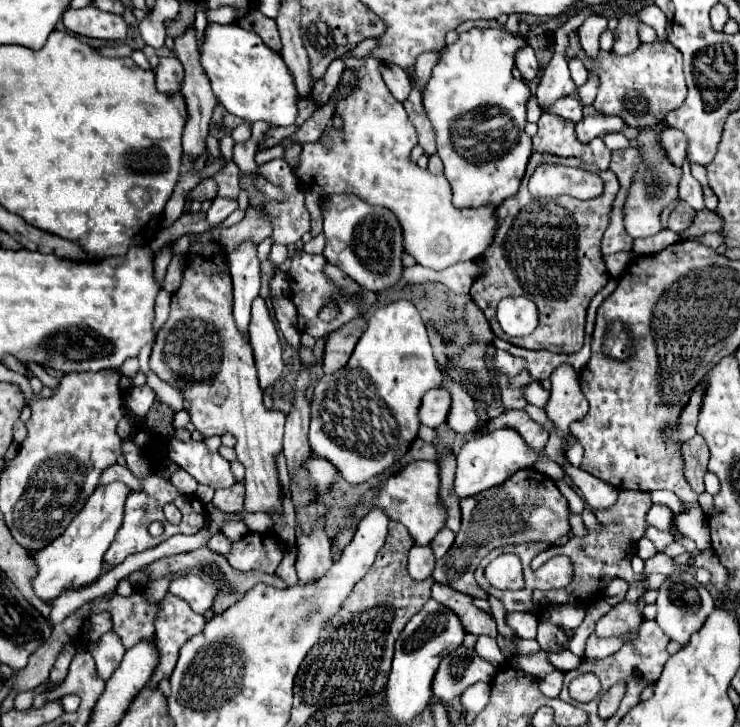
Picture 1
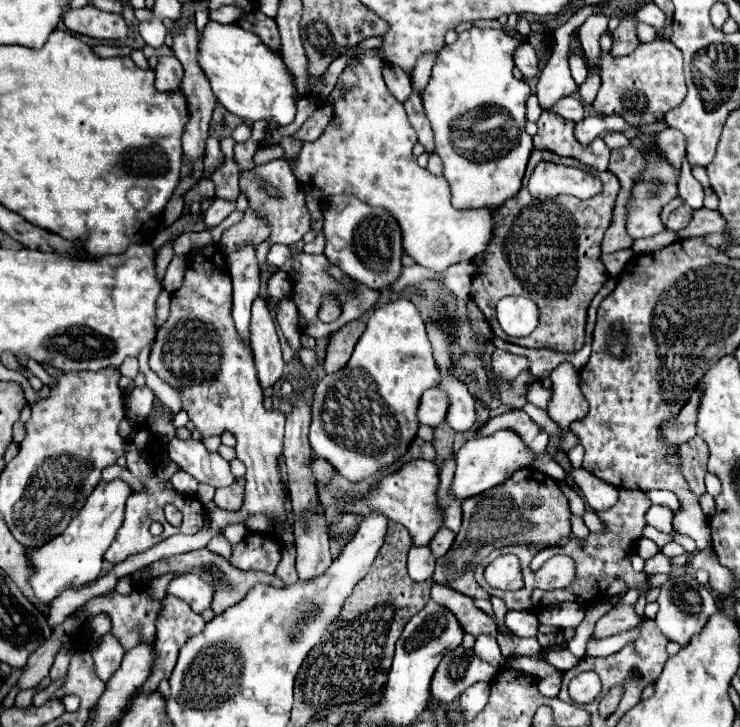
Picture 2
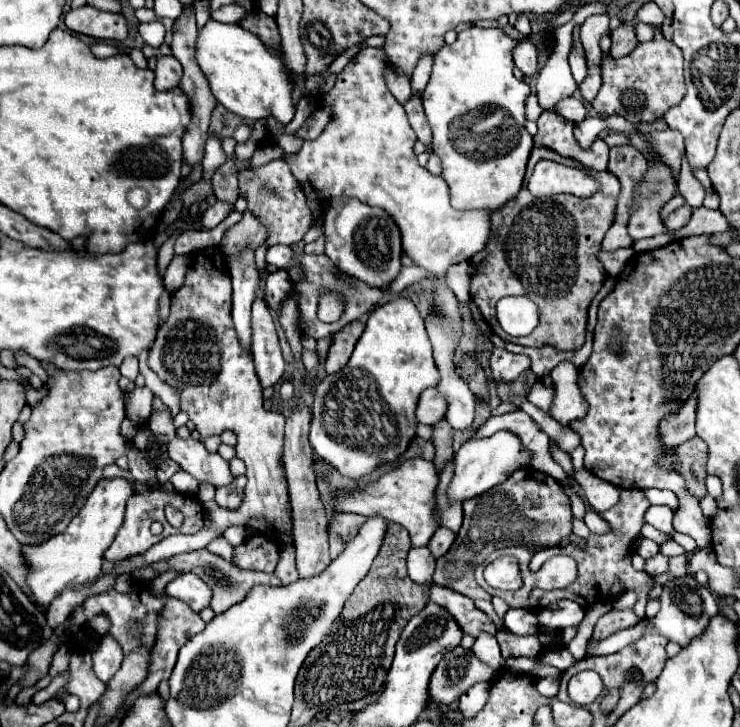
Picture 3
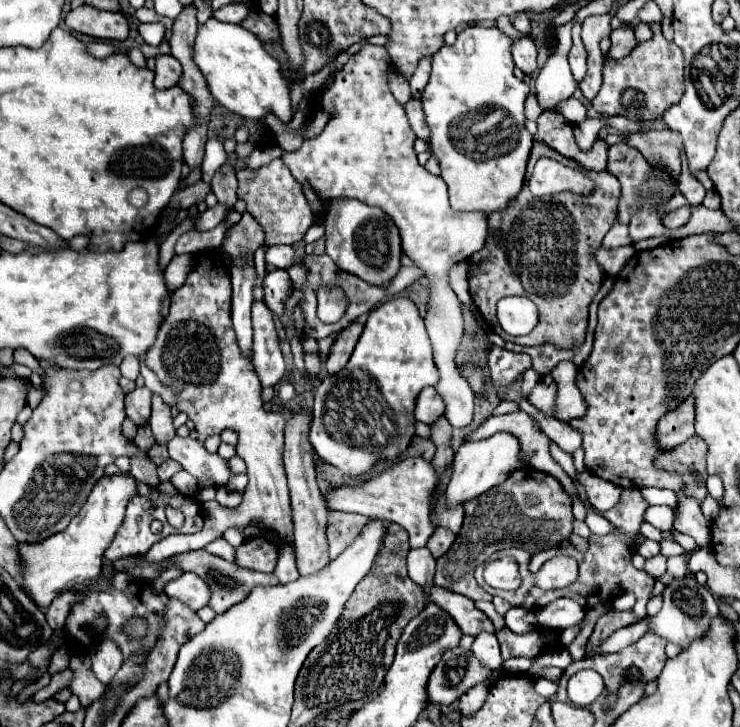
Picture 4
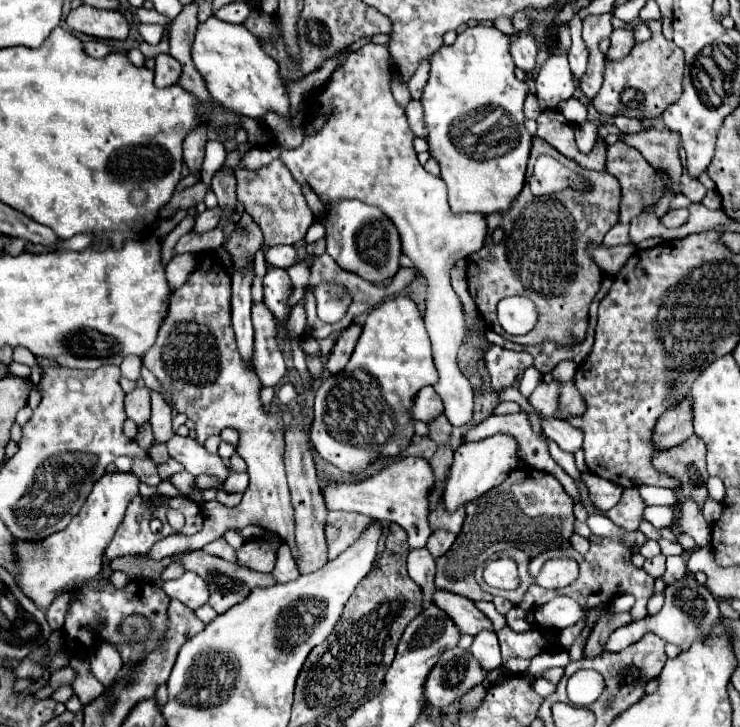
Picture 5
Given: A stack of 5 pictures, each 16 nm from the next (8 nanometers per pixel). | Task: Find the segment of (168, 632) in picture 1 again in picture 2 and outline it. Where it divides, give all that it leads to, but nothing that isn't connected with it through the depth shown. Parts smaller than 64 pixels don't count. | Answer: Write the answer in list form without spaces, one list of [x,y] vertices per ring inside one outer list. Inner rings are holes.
[[[166,596],[164,608],[162,608],[162,612],[160,612],[160,616],[158,616],[158,622],[156,622],[156,628],[158,628],[158,632],[156,632],[156,646],[154,646],[154,666],[152,666],[152,670],[150,670],[150,676],[148,676],[146,684],[130,698],[130,702],[132,702],[138,694],[142,694],[142,692],[154,692],[154,690],[158,688],[160,680],[170,678],[170,674],[172,674],[172,670],[174,670],[174,664],[176,664],[176,658],[178,658],[180,646],[182,646],[188,638],[192,638],[194,634],[198,634],[198,632],[204,630],[204,620],[202,620],[200,614],[192,612],[192,610],[188,608],[188,604],[182,602],[180,598]]]

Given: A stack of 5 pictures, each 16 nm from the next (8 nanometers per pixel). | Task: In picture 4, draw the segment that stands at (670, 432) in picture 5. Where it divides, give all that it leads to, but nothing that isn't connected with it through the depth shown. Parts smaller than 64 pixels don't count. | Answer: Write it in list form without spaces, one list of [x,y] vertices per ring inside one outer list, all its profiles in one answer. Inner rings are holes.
[[[688,396],[678,408],[666,412],[656,426],[656,442],[662,450],[670,450],[676,444],[694,436],[694,398]]]

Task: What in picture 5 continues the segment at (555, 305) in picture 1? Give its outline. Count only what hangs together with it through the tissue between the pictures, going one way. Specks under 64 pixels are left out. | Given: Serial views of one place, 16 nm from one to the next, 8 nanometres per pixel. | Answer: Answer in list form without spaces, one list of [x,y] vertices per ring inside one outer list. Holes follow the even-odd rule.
[[[534,136],[526,172],[526,186],[522,188],[512,208],[500,220],[500,226],[504,228],[502,242],[494,244],[492,238],[486,236],[484,246],[468,256],[468,290],[486,326],[490,326],[504,340],[512,340],[518,344],[538,344],[542,340],[568,344],[572,336],[584,340],[588,328],[588,306],[596,296],[602,280],[602,270],[586,254],[586,244],[602,242],[604,234],[618,222],[618,208],[620,184],[614,176],[604,170],[588,174],[574,160],[562,156],[546,140]],[[540,154],[550,154],[566,168],[590,180],[592,186],[584,192],[566,188],[548,196],[534,196],[528,180],[532,178],[532,168]],[[508,296],[526,296],[536,304],[538,322],[524,336],[512,336],[504,332],[498,324],[496,304]]]

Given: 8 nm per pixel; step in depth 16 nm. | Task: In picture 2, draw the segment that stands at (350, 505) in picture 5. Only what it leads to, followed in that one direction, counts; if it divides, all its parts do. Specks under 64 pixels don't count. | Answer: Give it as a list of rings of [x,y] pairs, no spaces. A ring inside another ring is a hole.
[[[418,458],[418,460],[404,462],[400,468],[384,474],[364,494],[358,494],[356,498],[350,500],[342,500],[340,508],[344,508],[344,512],[354,512],[362,516],[380,512],[388,520],[400,522],[410,532],[414,546],[426,546],[436,534],[436,530],[442,526],[442,514],[436,504],[436,488],[438,488],[436,464]]]

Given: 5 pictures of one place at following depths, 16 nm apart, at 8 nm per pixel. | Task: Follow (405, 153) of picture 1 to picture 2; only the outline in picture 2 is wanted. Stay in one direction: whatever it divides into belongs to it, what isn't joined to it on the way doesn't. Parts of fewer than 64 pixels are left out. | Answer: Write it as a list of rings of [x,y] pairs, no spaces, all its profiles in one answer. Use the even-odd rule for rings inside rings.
[[[366,50],[360,54],[358,64],[346,66],[340,74],[334,90],[326,98],[326,106],[332,106],[334,120],[326,126],[324,134],[314,142],[304,142],[298,156],[290,158],[288,164],[300,182],[302,190],[306,194],[314,194],[312,186],[320,190],[320,200],[336,194],[348,194],[356,196],[362,202],[370,206],[380,206],[388,210],[400,230],[402,230],[402,244],[404,252],[414,258],[416,264],[432,270],[432,272],[444,272],[444,268],[472,260],[476,254],[480,254],[492,236],[492,212],[486,208],[480,210],[454,210],[450,204],[450,188],[448,182],[442,176],[432,176],[426,168],[420,168],[414,160],[412,148],[416,144],[416,132],[412,130],[404,106],[390,94],[386,88],[382,70],[384,70],[384,58],[378,50]]]

